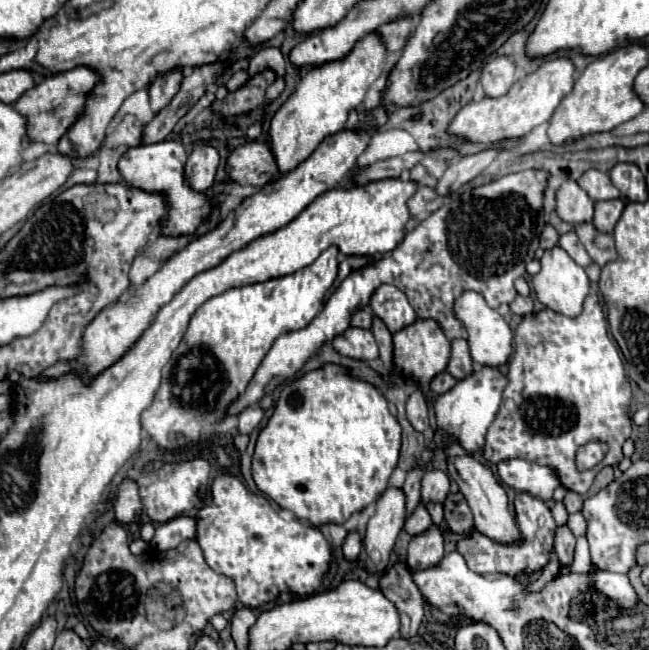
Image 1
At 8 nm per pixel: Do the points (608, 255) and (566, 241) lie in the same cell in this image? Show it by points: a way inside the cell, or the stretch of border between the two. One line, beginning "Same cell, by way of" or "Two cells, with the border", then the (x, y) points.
Two cells, with the border (574, 231), (579, 236), (579, 241), (584, 245), (592, 262)

